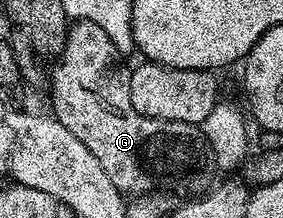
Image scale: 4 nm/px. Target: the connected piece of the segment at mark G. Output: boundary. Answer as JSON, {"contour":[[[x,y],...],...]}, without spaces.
{"contour":[[[89,20],[75,21],[69,27],[64,48],[50,68],[51,111],[54,117],[98,158],[99,165],[106,170],[107,177],[120,193],[133,192],[133,197],[140,198],[145,194],[159,193],[156,192],[159,188],[185,188],[192,192],[188,194],[207,189],[213,183],[214,155],[201,129],[181,120],[159,120],[138,114],[130,102],[130,72],[127,67],[124,69],[120,52],[121,49],[112,41],[110,34],[102,30],[102,26]]]}

